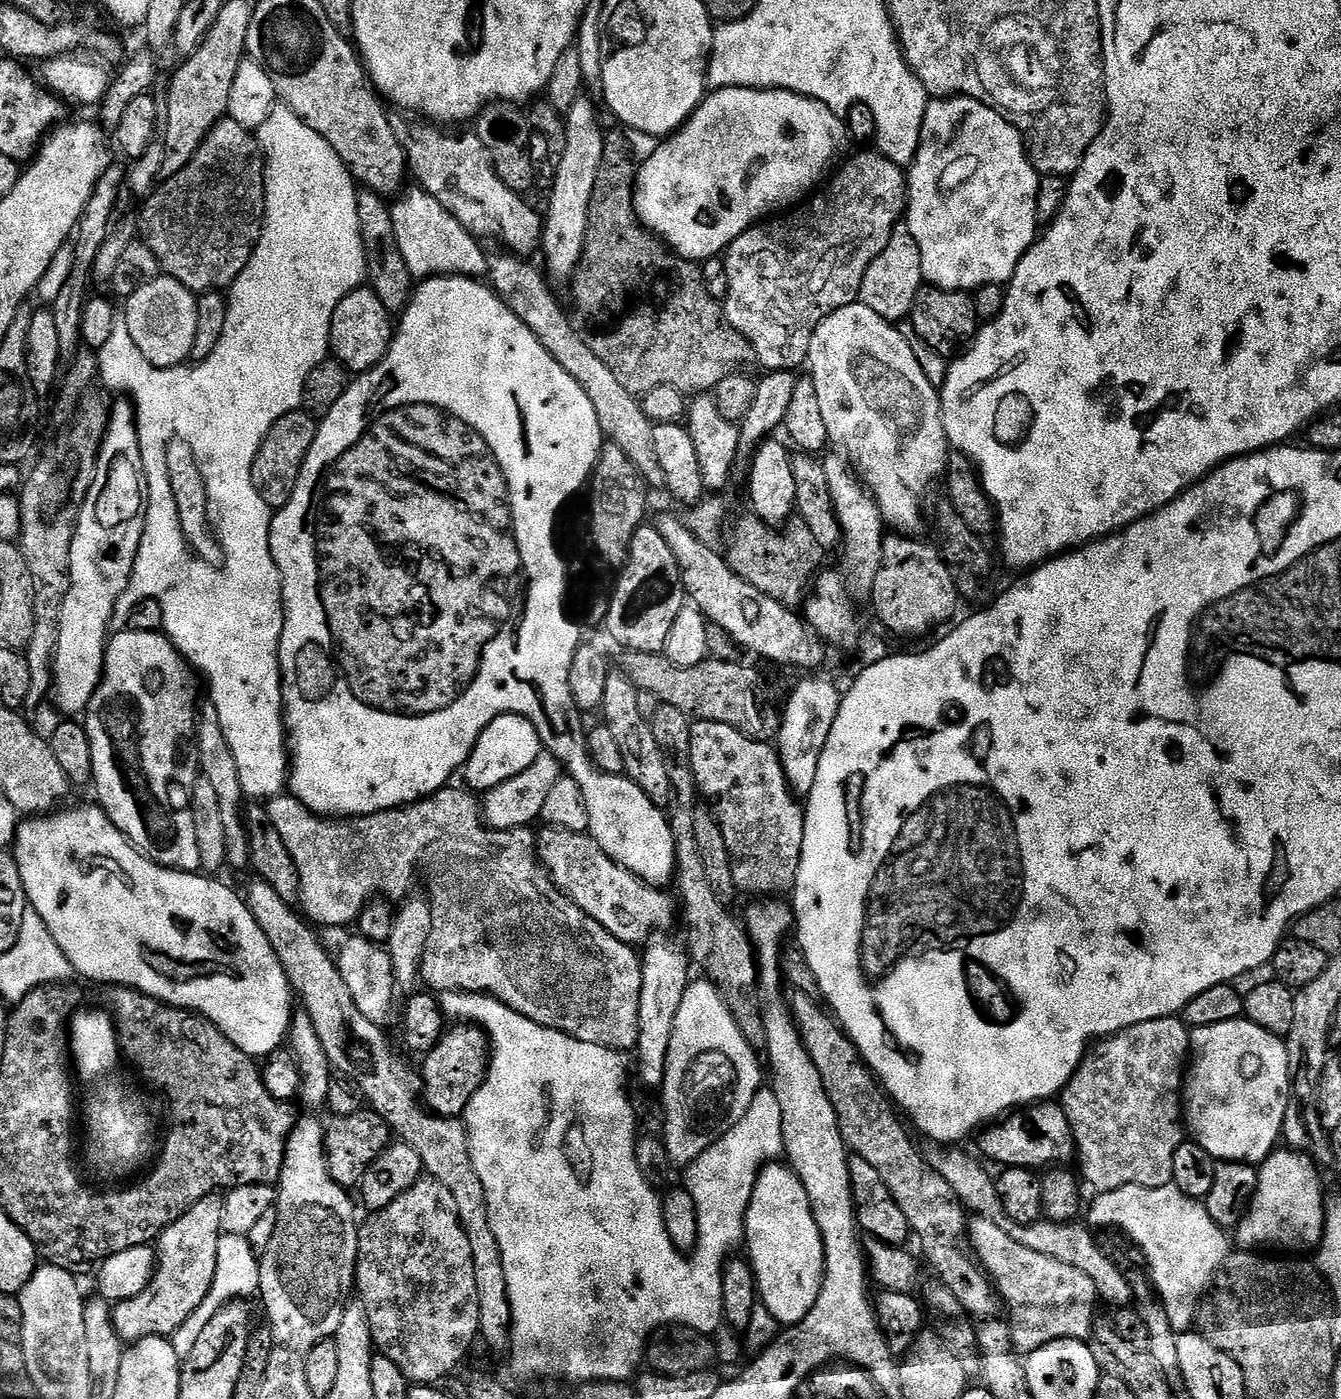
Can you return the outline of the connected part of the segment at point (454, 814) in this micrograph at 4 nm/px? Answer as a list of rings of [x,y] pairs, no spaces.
[[[445,786],[426,800],[417,800],[414,804],[405,804],[403,808],[392,808],[389,812],[375,812],[369,816],[355,818],[325,818],[314,814],[301,800],[291,794],[273,796],[267,801],[266,807],[270,821],[274,822],[278,833],[282,836],[286,849],[289,850],[294,865],[298,868],[300,879],[299,907],[303,915],[313,925],[325,924],[328,928],[340,928],[343,924],[355,925],[360,919],[360,911],[369,904],[377,894],[388,894],[392,888],[392,872],[396,872],[396,888],[404,892],[412,884],[416,871],[424,875],[424,884],[428,887],[426,899],[430,903],[433,914],[433,929],[429,941],[426,942],[424,957],[420,962],[420,973],[423,983],[429,984],[429,989],[440,988],[445,992],[482,992],[501,1000],[510,1010],[530,1018],[530,1022],[538,1022],[538,1026],[553,1028],[565,1032],[582,1042],[594,1042],[598,1046],[606,1046],[623,1050],[635,1049],[639,1042],[639,994],[642,990],[643,966],[641,953],[635,947],[622,942],[610,934],[594,918],[587,916],[583,910],[557,888],[551,876],[544,871],[538,855],[538,836],[531,827],[527,828],[490,828],[484,823],[482,804],[471,791],[463,787],[452,788]]]

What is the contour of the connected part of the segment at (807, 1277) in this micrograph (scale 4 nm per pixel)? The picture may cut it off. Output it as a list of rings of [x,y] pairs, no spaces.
[[[773,1162],[762,1171],[756,1179],[754,1194],[750,1198],[748,1213],[744,1219],[747,1259],[756,1276],[756,1291],[759,1303],[764,1304],[780,1326],[795,1326],[810,1314],[814,1302],[818,1302],[822,1283],[822,1252],[818,1247],[818,1233],[812,1203],[806,1194],[800,1177],[784,1162]]]

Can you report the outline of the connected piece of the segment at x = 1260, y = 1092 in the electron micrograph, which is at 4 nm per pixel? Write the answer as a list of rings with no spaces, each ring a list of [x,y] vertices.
[[[1247,1018],[1231,1020],[1230,1022],[1218,1022],[1218,1026],[1202,1026],[1201,1028],[1191,1029],[1190,1063],[1187,1065],[1186,1075],[1182,1085],[1182,1115],[1191,1139],[1195,1141],[1195,1143],[1200,1144],[1202,1150],[1209,1152],[1213,1160],[1217,1162],[1236,1160],[1239,1164],[1250,1164],[1253,1166],[1263,1164],[1264,1161],[1272,1155],[1277,1145],[1279,1145],[1276,1143],[1279,1142],[1280,1131],[1284,1128],[1284,1115],[1288,1112],[1288,1096],[1290,1100],[1291,1092],[1292,1071],[1288,1065],[1288,1045],[1281,1037],[1262,1030],[1262,1026],[1250,1022]]]

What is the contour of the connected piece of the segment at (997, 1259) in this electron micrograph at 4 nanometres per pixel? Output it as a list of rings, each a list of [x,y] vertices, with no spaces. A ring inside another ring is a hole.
[[[981,1216],[969,1219],[967,1235],[980,1267],[992,1277],[1000,1294],[1012,1329],[1012,1347],[1017,1353],[1033,1352],[1055,1340],[1087,1341],[1092,1336],[1098,1297],[1094,1282],[1082,1270],[1014,1242],[1010,1234]]]

